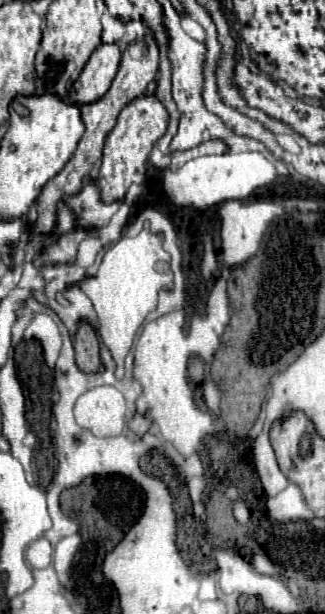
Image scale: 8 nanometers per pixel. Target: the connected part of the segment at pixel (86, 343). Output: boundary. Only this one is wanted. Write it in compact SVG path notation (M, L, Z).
M81 324L75 336L75 360L83 372L97 372L101 368L99 360L99 340L89 324Z

